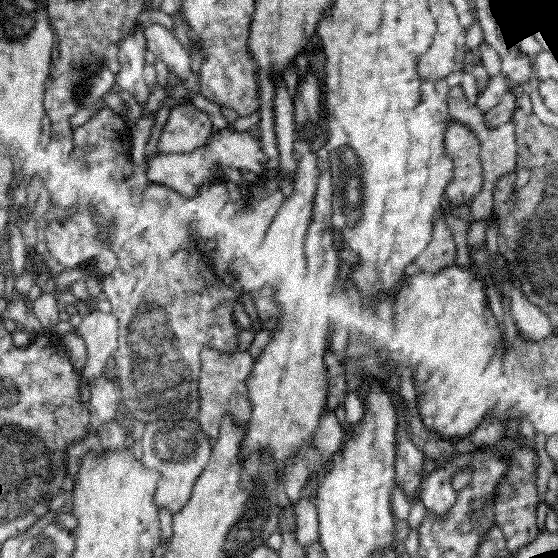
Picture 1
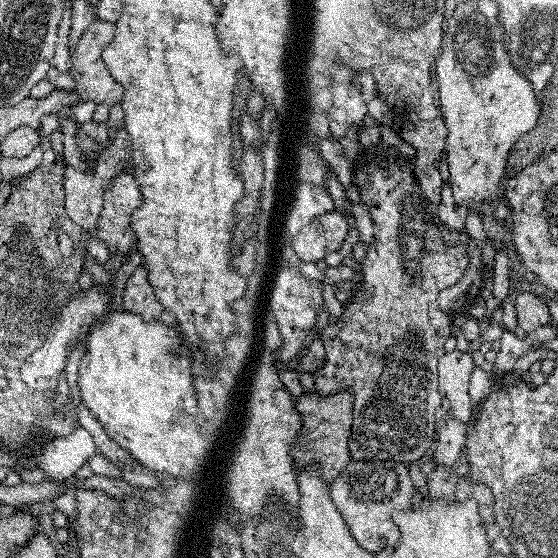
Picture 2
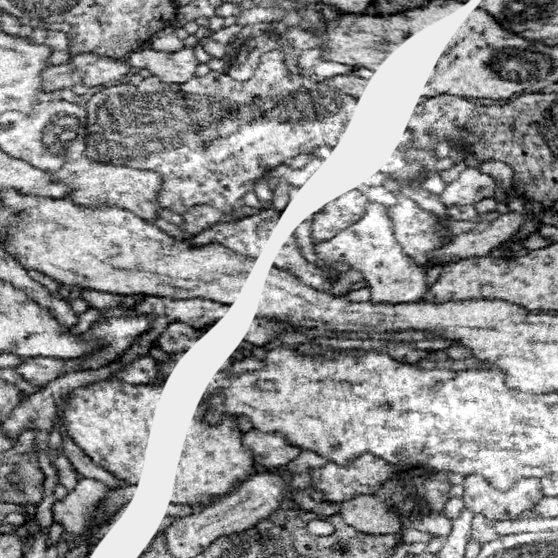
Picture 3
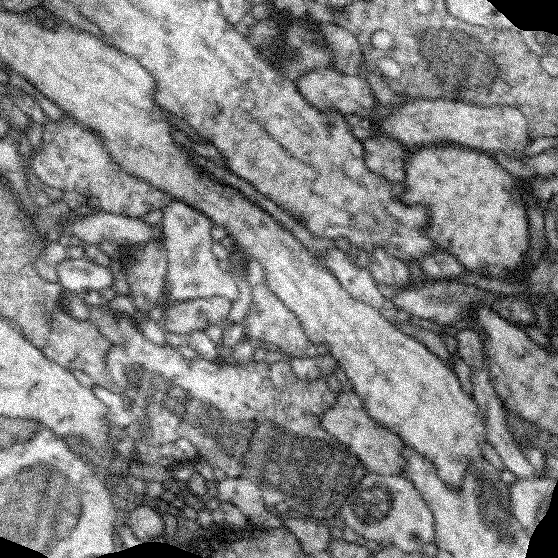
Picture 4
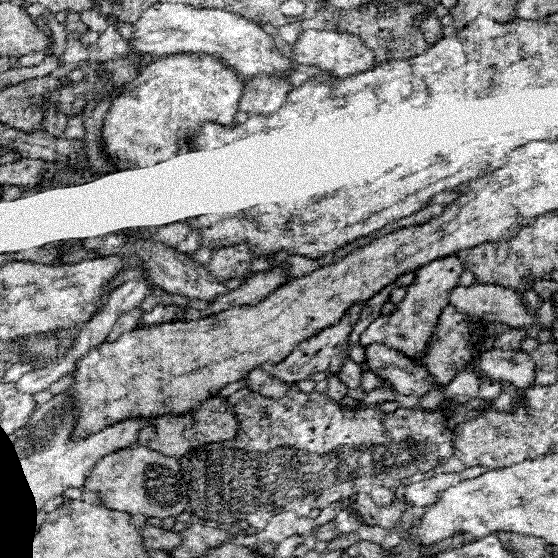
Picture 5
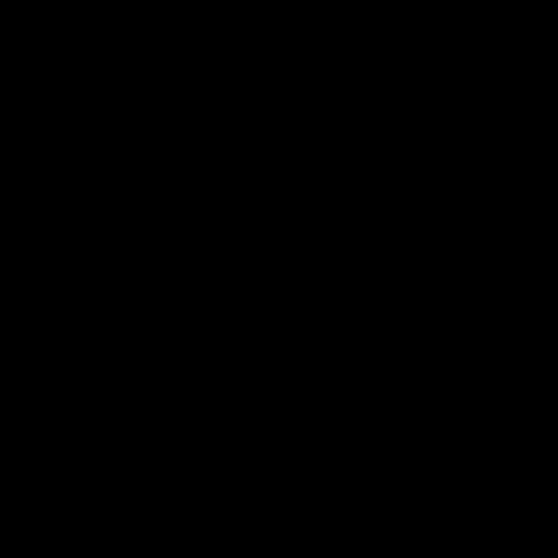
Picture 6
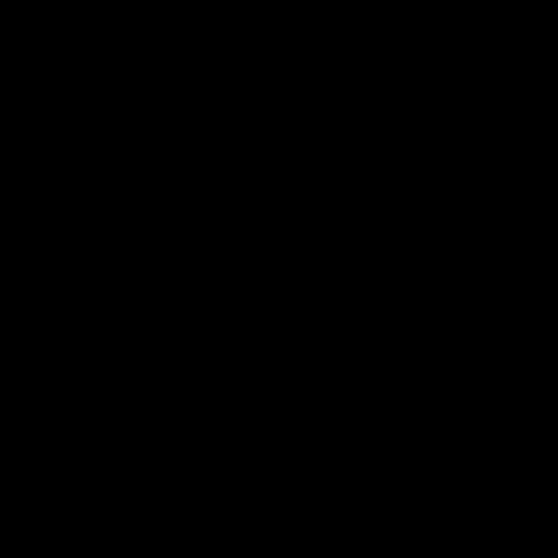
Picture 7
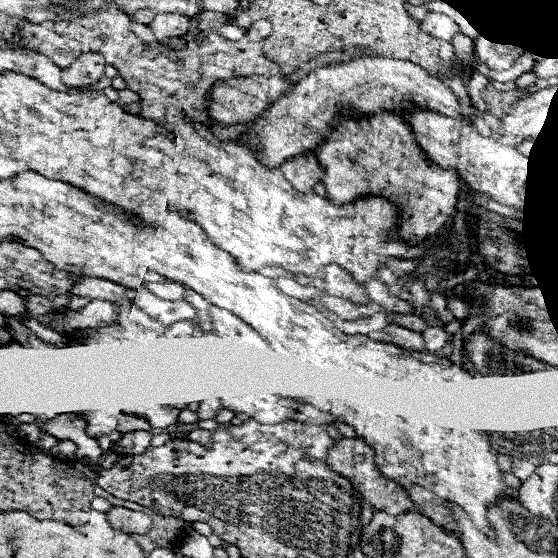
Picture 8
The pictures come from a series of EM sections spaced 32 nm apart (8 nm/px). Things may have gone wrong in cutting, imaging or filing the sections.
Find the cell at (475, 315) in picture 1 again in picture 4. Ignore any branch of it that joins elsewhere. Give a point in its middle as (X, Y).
(479, 214)

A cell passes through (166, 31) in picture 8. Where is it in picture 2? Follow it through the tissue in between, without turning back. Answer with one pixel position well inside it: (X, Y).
(19, 144)

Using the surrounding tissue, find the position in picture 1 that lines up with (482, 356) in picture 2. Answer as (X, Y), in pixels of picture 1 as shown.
(71, 316)

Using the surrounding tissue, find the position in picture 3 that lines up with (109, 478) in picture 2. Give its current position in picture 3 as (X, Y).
(56, 470)

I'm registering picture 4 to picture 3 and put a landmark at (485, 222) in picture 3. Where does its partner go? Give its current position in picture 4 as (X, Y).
(87, 240)

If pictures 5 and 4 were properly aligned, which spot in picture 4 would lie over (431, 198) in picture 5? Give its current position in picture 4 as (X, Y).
(216, 153)

